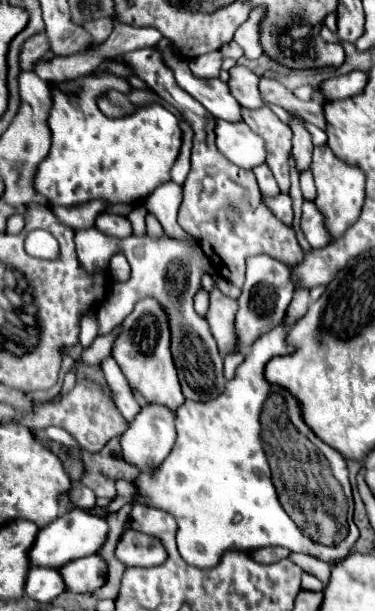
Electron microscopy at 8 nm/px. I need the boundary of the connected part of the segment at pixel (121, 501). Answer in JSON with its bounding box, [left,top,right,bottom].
[106,481,138,511]

